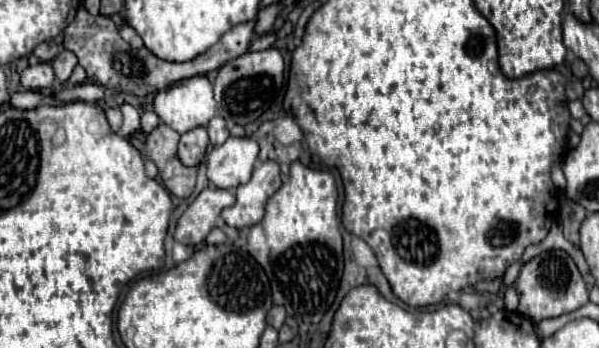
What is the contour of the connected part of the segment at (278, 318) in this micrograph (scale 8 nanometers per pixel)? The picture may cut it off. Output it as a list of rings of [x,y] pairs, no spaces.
[[[274,305],[274,307],[268,311],[268,317],[266,317],[268,325],[272,325],[274,329],[280,329],[282,323],[284,323],[284,319],[286,319],[286,311],[284,311],[284,307],[280,307],[280,305]]]

